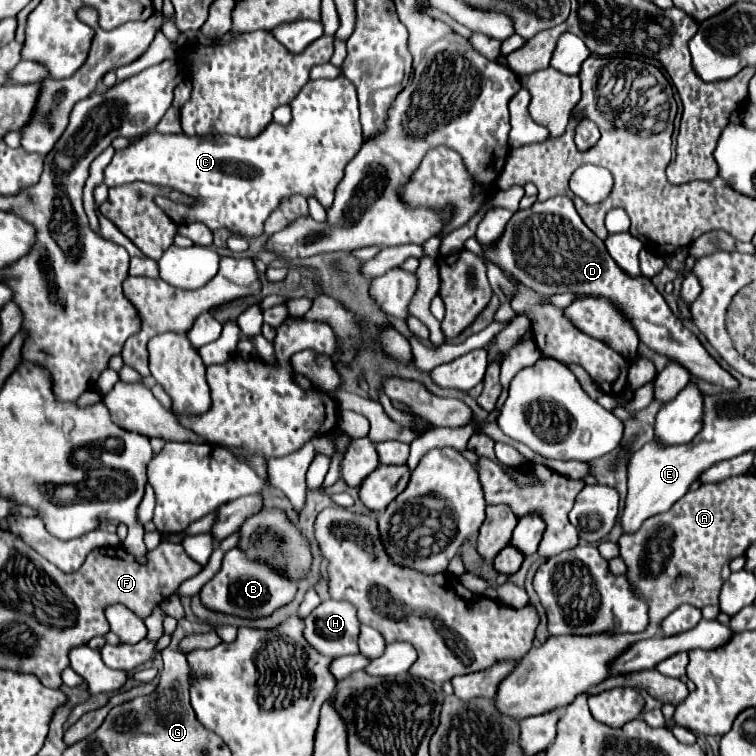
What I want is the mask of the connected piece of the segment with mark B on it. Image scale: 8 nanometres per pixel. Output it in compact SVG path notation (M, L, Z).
M232 548L230 552L226 552L220 572L212 580L208 580L208 584L204 584L200 592L204 606L244 618L268 616L276 608L288 604L294 598L294 594L294 580L288 580L288 576L282 576L274 568L268 568L268 564L260 564L260 560L250 560L248 556L244 556L242 548Z

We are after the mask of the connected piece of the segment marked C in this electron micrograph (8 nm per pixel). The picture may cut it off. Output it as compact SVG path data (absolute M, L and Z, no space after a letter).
M342 74L336 76L334 80L310 80L302 92L294 98L294 102L290 104L292 106L292 122L286 124L286 126L278 126L276 122L268 124L264 132L260 132L256 138L240 138L240 136L186 136L186 134L160 134L160 132L150 132L146 136L142 136L140 140L136 140L136 144L130 144L128 148L124 150L116 150L112 162L104 168L104 184L106 186L118 186L118 184L130 184L130 182L148 182L148 184L154 184L154 186L168 186L172 190L178 190L180 194L186 194L195 199L195 204L184 208L174 208L174 202L169 199L157 196L155 197L156 204L166 212L166 216L176 222L176 224L186 224L186 222L202 222L206 224L210 230L218 230L218 228L228 228L232 234L238 234L238 236L244 236L244 238L250 238L250 236L262 236L262 224L266 222L266 218L278 208L278 204L284 200L284 198L290 198L290 196L304 196L304 198L316 198L326 210L332 206L332 200L334 200L334 190L338 186L338 182L342 180L344 176L344 166L352 160L352 156L356 156L356 152L360 150L364 138L362 138L362 128L360 128L360 112L358 112L358 98L356 98L356 88L352 86L352 82L348 82Z

